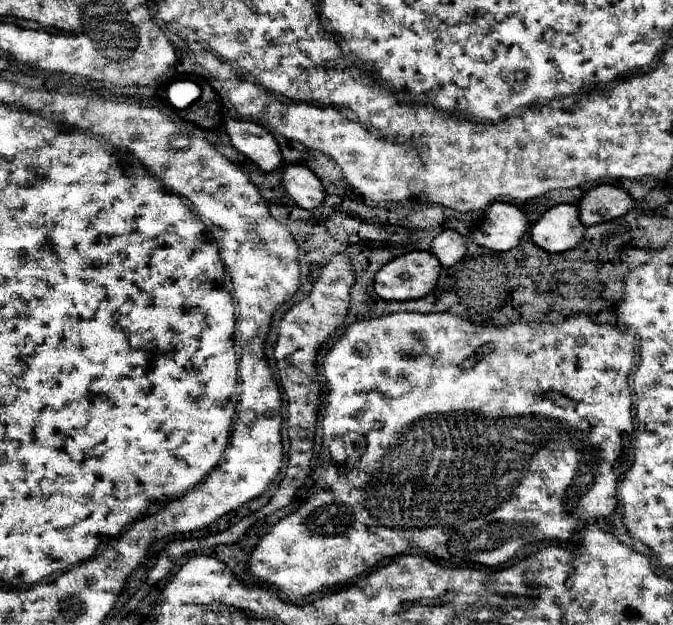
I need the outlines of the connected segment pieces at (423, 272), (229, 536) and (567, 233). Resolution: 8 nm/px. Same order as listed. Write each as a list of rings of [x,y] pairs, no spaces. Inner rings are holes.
[[[408,252],[388,262],[376,274],[374,288],[386,302],[418,300],[436,288],[440,270],[440,262],[430,252]]]
[[[244,518],[242,522],[238,522],[238,524],[234,524],[232,528],[228,528],[228,530],[224,530],[224,532],[218,532],[218,534],[214,534],[212,536],[212,540],[214,540],[214,546],[218,546],[218,544],[234,544],[234,542],[238,542],[244,534],[246,534],[246,530],[250,528],[250,518]]]
[[[558,204],[558,206],[550,208],[548,212],[544,212],[540,216],[540,220],[530,226],[532,242],[550,254],[574,248],[582,240],[582,234],[584,234],[584,226],[578,218],[578,206],[576,204]]]

